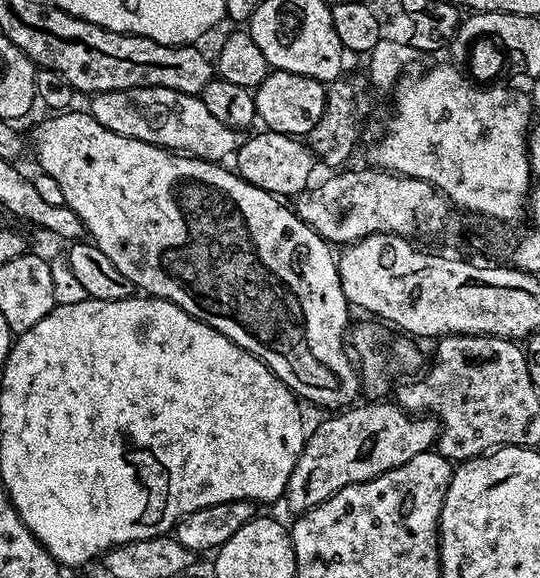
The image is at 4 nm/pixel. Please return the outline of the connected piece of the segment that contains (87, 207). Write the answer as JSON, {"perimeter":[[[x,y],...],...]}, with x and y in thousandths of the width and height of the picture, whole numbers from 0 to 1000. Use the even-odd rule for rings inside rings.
{"perimeter":[[[113,192],[93,201],[98,202],[93,209],[80,211],[69,223],[69,239],[57,244],[57,258],[69,263],[69,279],[76,284],[74,298],[94,303],[94,310],[109,317],[120,353],[131,358],[131,365],[139,365],[139,372],[146,372],[170,422],[180,424],[183,434],[191,434],[191,441],[198,441],[198,448],[206,448],[206,455],[213,455],[213,462],[220,462],[220,469],[228,469],[228,476],[235,476],[235,483],[263,509],[298,514],[306,521],[324,524],[339,538],[346,538],[346,545],[420,580],[420,587],[428,587],[483,623],[559,696],[574,694],[580,701],[596,701],[598,706],[609,708],[602,711],[631,711],[652,702],[670,678],[669,649],[663,633],[646,626],[643,571],[650,562],[650,529],[635,510],[624,445],[615,438],[619,433],[611,419],[598,415],[574,389],[561,386],[561,379],[554,379],[537,356],[535,362],[528,356],[533,353],[522,343],[457,317],[439,304],[430,291],[415,292],[415,284],[398,279],[378,279],[367,272],[300,258],[296,251],[213,234],[213,227],[198,227],[198,220],[191,220],[191,213],[178,209],[163,192],[135,194]]]}

